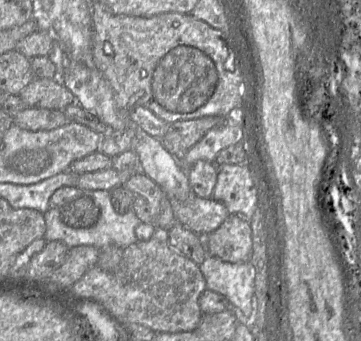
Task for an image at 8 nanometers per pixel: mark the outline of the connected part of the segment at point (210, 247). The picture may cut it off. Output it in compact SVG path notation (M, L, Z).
M229 215L216 230L206 236L208 256L214 256L229 263L250 261L251 233L248 220Z

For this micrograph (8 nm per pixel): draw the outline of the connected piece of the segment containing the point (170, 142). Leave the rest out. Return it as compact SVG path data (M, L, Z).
M201 117L181 120L169 125L161 139L166 150L178 161L182 161L186 153L210 129L224 124L225 117Z

